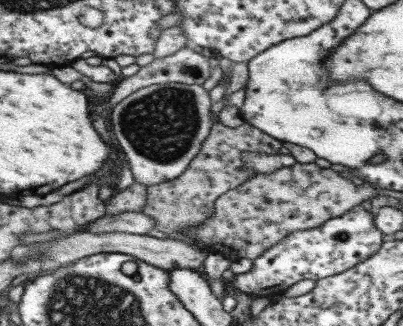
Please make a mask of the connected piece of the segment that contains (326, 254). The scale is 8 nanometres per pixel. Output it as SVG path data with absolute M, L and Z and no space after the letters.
M358 205L318 227L294 230L278 244L258 255L248 272L235 274L228 284L252 297L267 297L290 288L300 280L317 281L340 274L380 250L383 234L375 222L374 215L364 206Z

